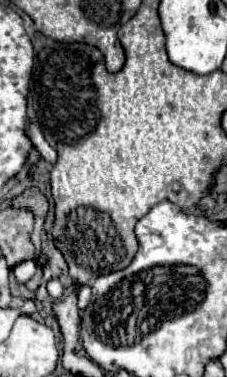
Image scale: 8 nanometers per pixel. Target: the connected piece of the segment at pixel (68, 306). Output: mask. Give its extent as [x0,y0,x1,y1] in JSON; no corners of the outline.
[53,292,80,349]

